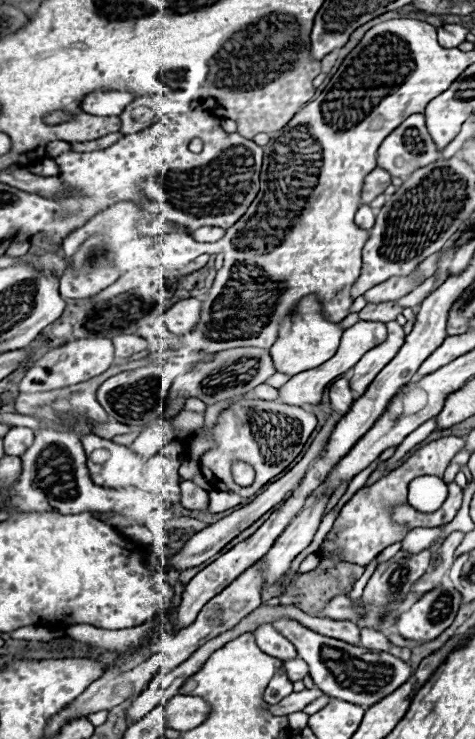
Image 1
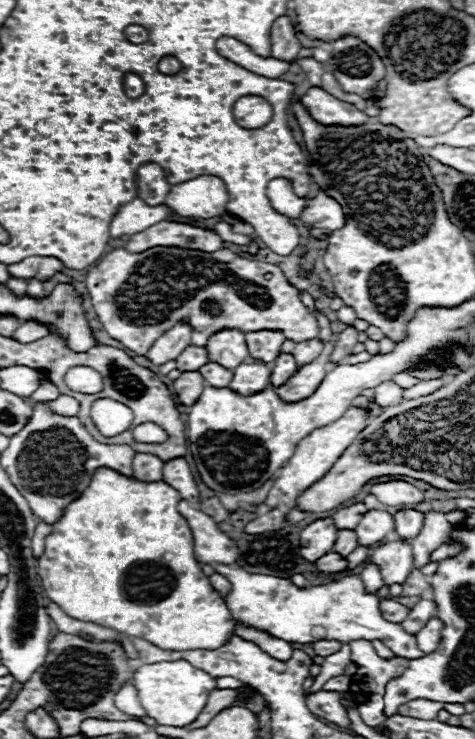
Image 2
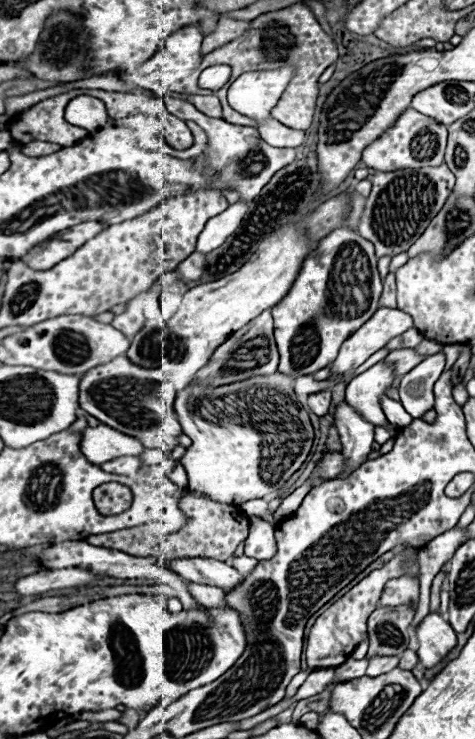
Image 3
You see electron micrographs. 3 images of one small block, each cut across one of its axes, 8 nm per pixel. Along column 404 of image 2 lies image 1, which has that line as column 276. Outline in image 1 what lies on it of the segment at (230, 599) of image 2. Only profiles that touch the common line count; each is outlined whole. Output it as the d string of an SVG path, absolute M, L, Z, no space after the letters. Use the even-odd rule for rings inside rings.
M262 624L252 634L254 634L254 638L256 638L262 652L266 652L274 658L282 658L282 662L298 658L294 644L290 640L286 640L280 632L276 632L272 628L272 624Z

